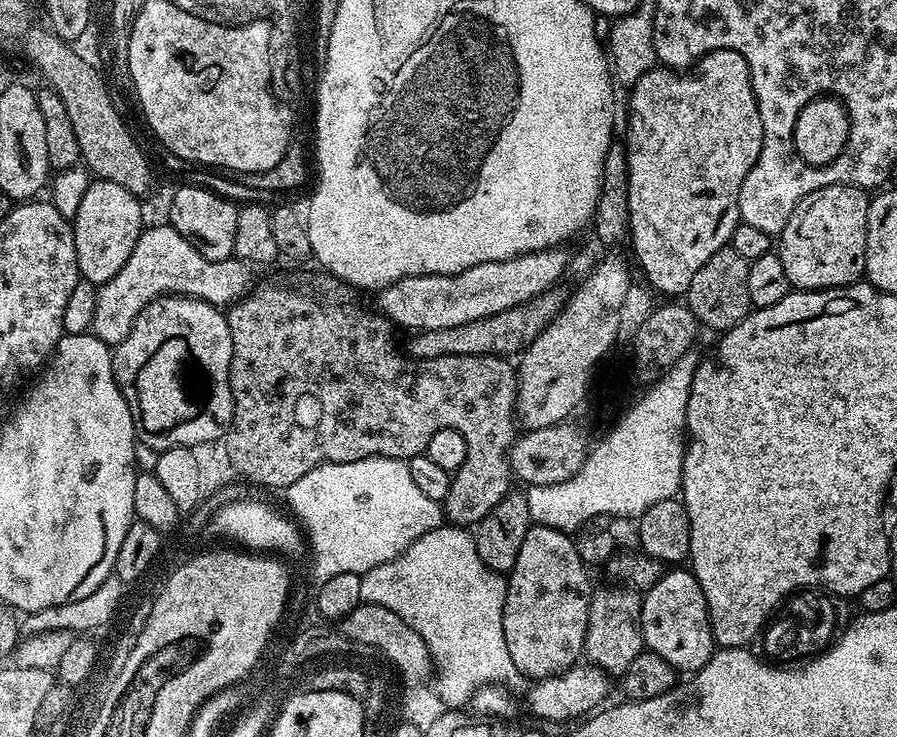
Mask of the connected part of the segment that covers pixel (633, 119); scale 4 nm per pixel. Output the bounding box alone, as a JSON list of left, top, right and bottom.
[626,50,762,298]

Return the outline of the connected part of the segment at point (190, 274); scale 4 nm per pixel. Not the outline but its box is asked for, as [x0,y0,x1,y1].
[91,222,249,346]

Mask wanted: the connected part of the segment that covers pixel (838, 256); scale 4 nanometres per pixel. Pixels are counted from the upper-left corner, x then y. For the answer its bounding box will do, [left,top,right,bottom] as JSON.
[778,184,869,289]

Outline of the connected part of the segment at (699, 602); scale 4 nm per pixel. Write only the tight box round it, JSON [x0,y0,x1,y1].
[640,571,714,674]

